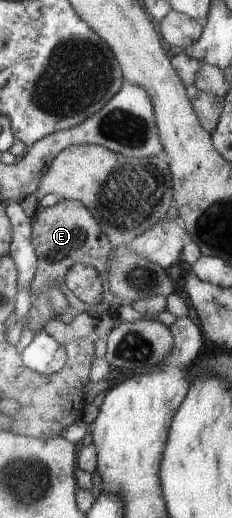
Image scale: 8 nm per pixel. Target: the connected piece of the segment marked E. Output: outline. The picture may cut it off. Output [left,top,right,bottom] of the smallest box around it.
[30,198,121,322]

